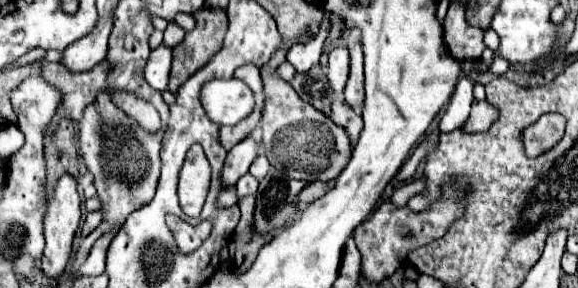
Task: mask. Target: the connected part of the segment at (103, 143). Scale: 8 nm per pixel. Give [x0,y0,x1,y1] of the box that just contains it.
[80,95,164,225]

